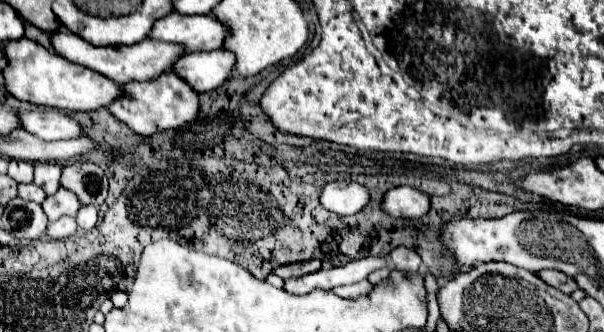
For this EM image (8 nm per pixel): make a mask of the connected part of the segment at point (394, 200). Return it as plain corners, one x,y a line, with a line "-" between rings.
397,186
385,192
381,210
393,218
419,218
429,212
429,196
411,186

